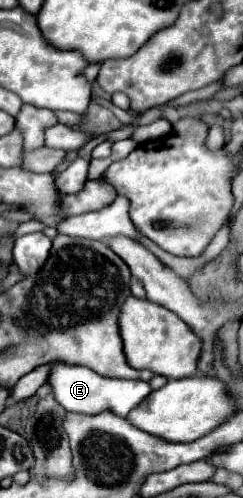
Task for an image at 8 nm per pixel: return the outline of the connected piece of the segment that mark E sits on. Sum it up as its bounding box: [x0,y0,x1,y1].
[48,363,152,417]

